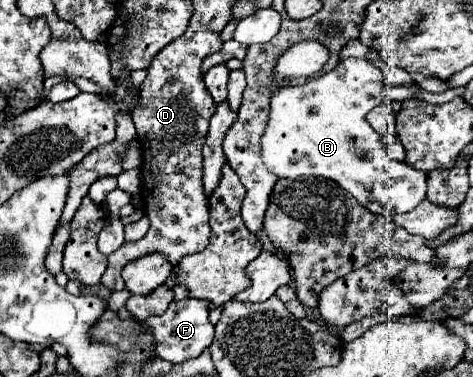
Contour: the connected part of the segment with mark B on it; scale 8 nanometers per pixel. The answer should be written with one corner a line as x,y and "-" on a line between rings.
343,59
339,65
321,75
321,83
303,83
295,87
285,87
285,91
271,95
271,115
267,129
261,137
261,159
265,167
277,179
297,179
297,177
325,177
339,183
349,191
359,205
371,213
393,217
397,213
413,211
427,193
427,175
423,171
413,171
403,161
397,161
387,151
387,139
381,137
365,119
365,115
385,99
385,79
381,71
365,59

